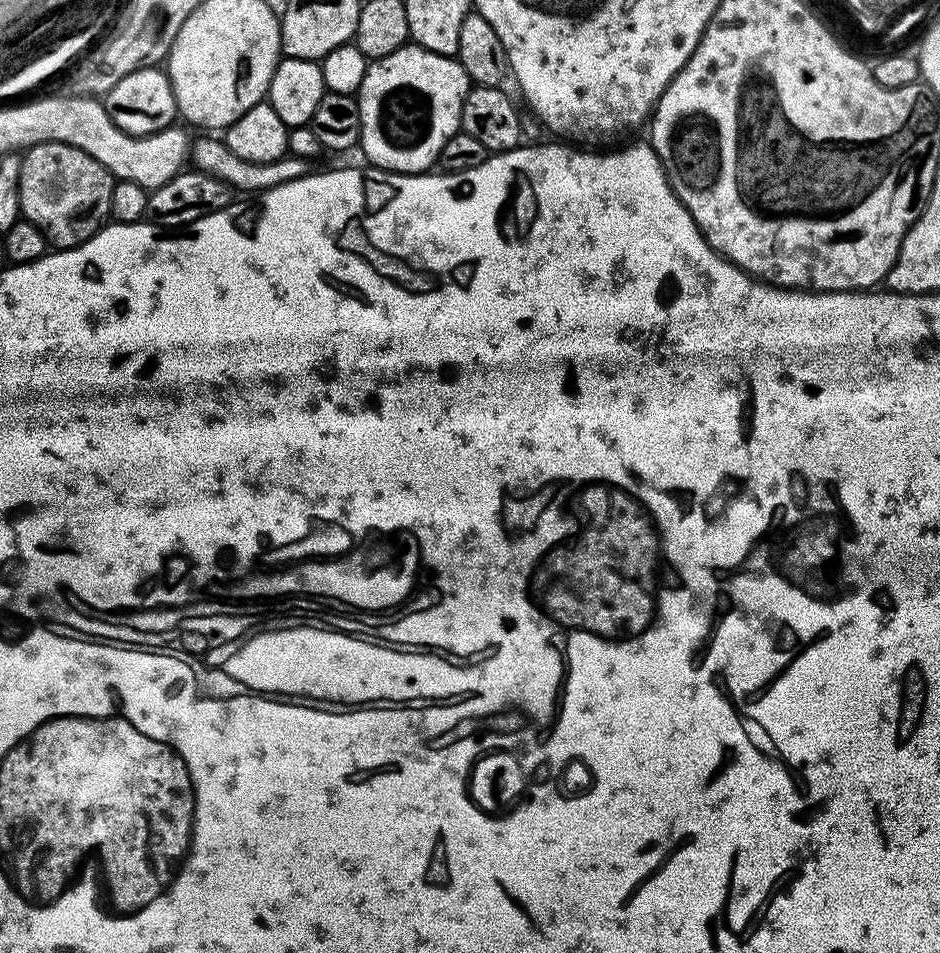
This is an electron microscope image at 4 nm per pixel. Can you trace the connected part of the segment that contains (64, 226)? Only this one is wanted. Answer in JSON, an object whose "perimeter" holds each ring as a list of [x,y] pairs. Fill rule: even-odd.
{"perimeter":[[[35,144],[20,156],[18,202],[20,215],[44,235],[53,249],[79,248],[101,228],[105,227],[112,211],[114,177],[97,160],[69,144]]]}

